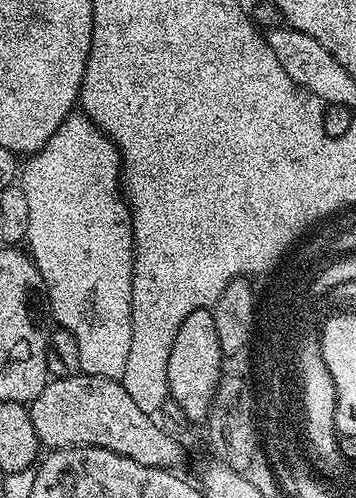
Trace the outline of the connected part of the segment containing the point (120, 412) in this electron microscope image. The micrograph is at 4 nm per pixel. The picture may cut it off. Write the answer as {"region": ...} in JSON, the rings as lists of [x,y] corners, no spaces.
{"region":[[[80,374],[52,379],[37,394],[37,398],[30,401],[29,411],[33,418],[33,430],[37,430],[37,438],[40,445],[47,450],[58,450],[60,448],[104,448],[110,452],[116,452],[127,456],[133,462],[141,462],[141,466],[150,468],[174,469],[174,464],[183,460],[183,448],[180,441],[165,432],[154,415],[140,410],[129,398],[129,390],[119,380],[110,380],[104,376],[89,376]]]}

